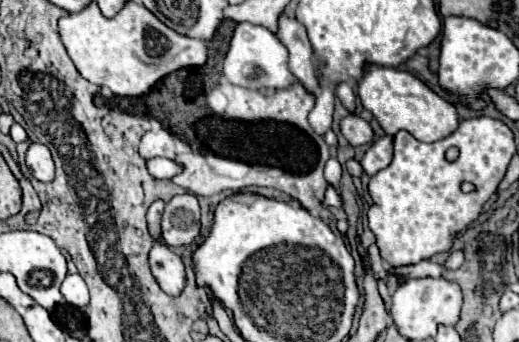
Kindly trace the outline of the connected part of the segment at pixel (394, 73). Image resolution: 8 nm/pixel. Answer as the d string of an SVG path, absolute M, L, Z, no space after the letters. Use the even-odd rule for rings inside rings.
M370 65L358 85L358 95L364 109L368 109L376 117L376 121L388 135L394 135L404 129L418 141L432 143L454 133L454 129L458 129L462 121L454 103L442 99L424 81L402 69Z

